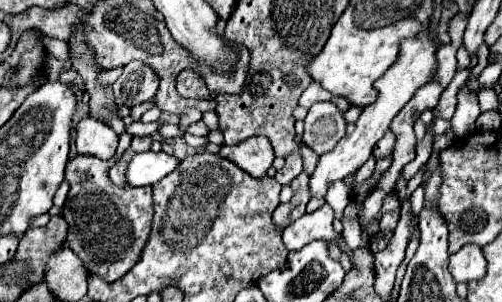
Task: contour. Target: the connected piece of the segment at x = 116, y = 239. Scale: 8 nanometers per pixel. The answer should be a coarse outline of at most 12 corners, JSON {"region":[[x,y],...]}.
{"region":[[115,157],[65,167],[67,247],[113,283],[141,259],[151,187],[117,187]]}

